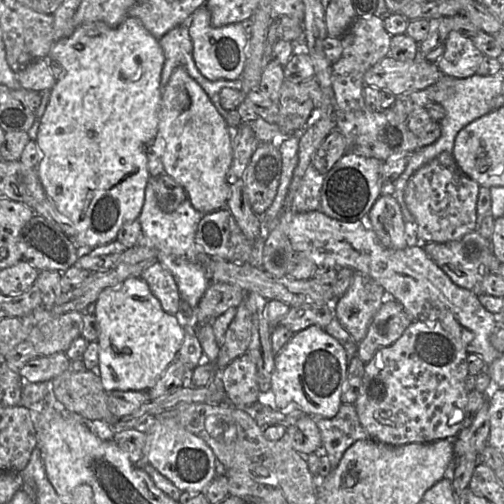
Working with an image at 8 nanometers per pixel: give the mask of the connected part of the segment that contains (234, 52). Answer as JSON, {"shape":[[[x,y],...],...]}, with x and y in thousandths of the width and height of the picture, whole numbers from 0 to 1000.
{"shape":[[[399,12],[381,28],[373,42],[373,56],[383,85],[387,127],[407,155],[417,161],[462,161],[478,155],[492,85],[492,71],[478,46],[423,54],[415,20],[407,12]]]}

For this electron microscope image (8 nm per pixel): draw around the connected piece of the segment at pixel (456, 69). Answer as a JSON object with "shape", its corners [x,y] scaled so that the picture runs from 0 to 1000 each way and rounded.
{"shape":[[[893,62],[879,89],[881,105],[865,125],[879,151],[929,155],[946,147],[960,109],[935,75]]]}

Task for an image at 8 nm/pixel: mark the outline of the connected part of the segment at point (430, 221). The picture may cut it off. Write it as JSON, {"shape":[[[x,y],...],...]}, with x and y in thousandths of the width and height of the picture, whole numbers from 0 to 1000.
{"shape":[[[877,302],[829,335],[804,373],[804,401],[823,431],[833,484],[909,476],[948,456],[946,393],[952,367],[921,345],[895,302]]]}

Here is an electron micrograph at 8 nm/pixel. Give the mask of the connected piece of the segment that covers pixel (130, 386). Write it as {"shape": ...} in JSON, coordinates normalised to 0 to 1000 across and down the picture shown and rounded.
{"shape":[[[274,550],[254,552],[202,577],[181,613],[196,645],[192,673],[196,704],[190,738],[208,776],[292,776],[298,772],[345,716],[361,685],[363,635],[355,627],[329,621],[315,595],[302,583],[294,563]]]}

